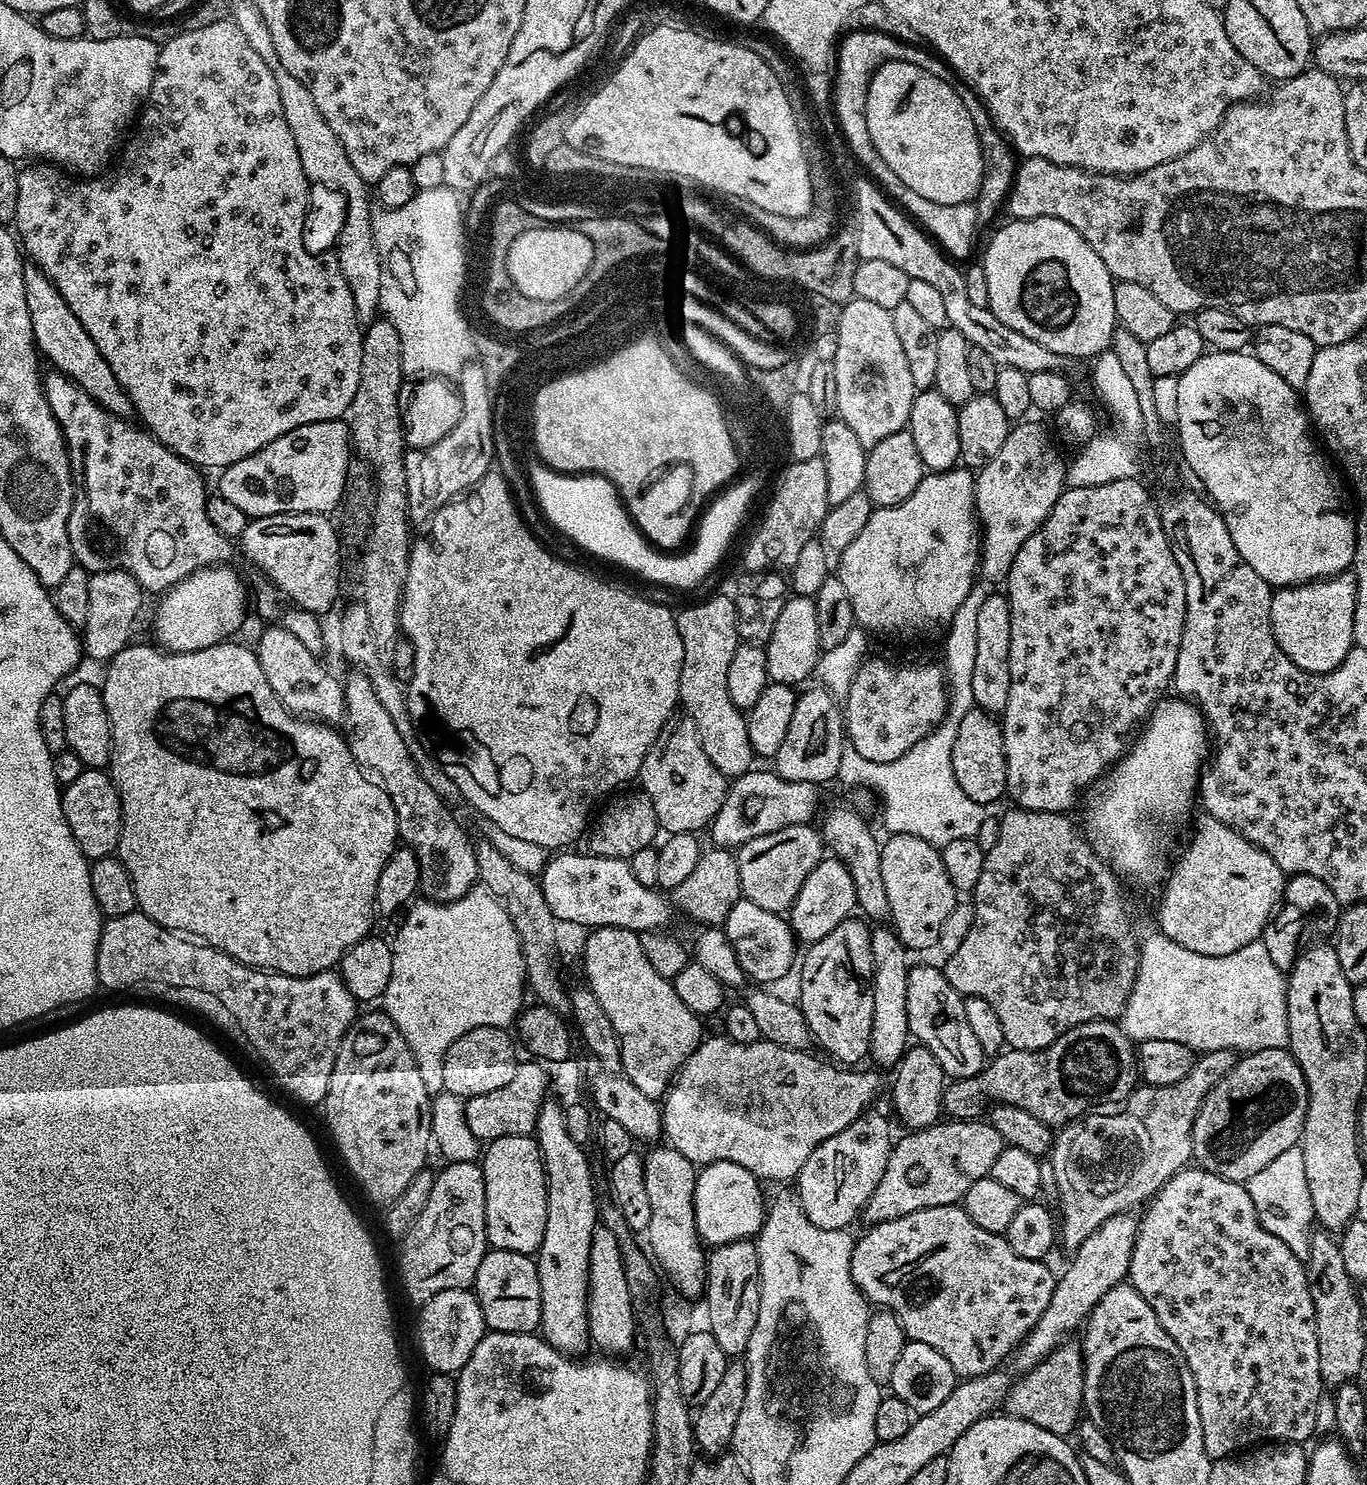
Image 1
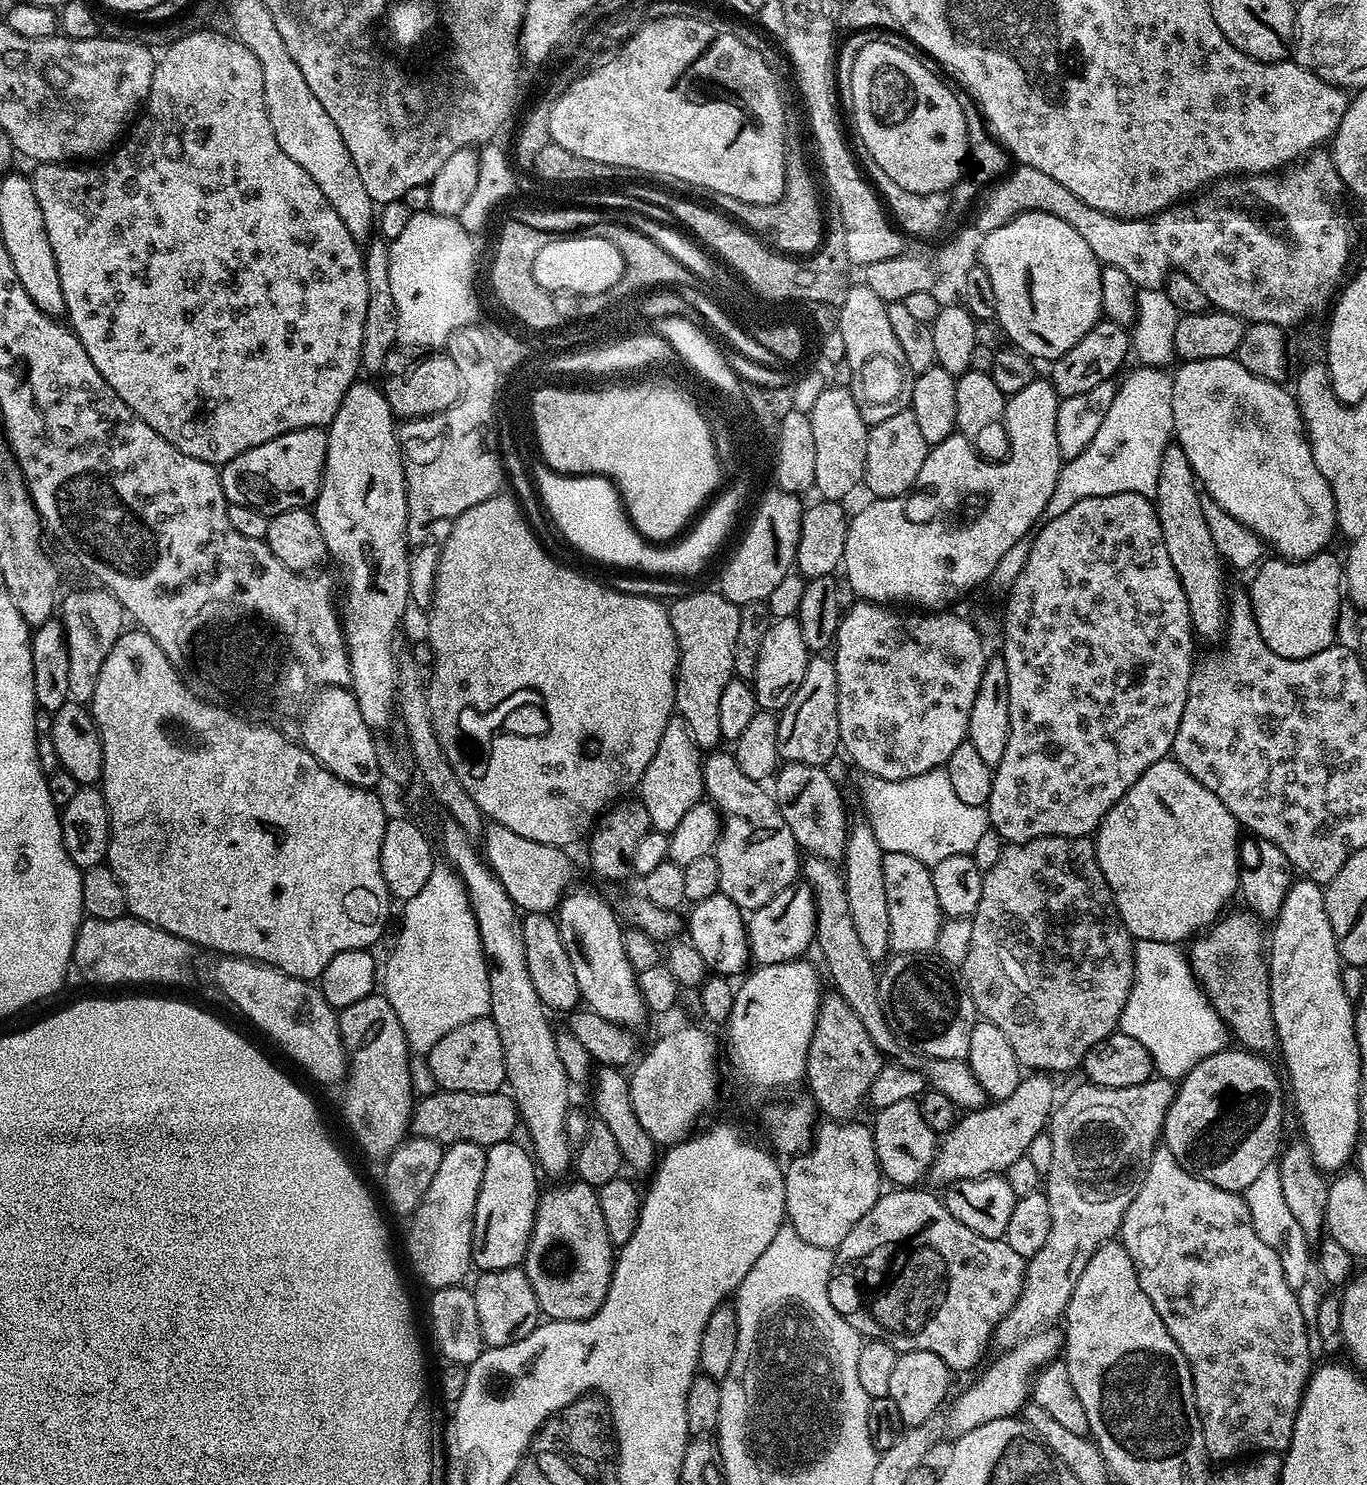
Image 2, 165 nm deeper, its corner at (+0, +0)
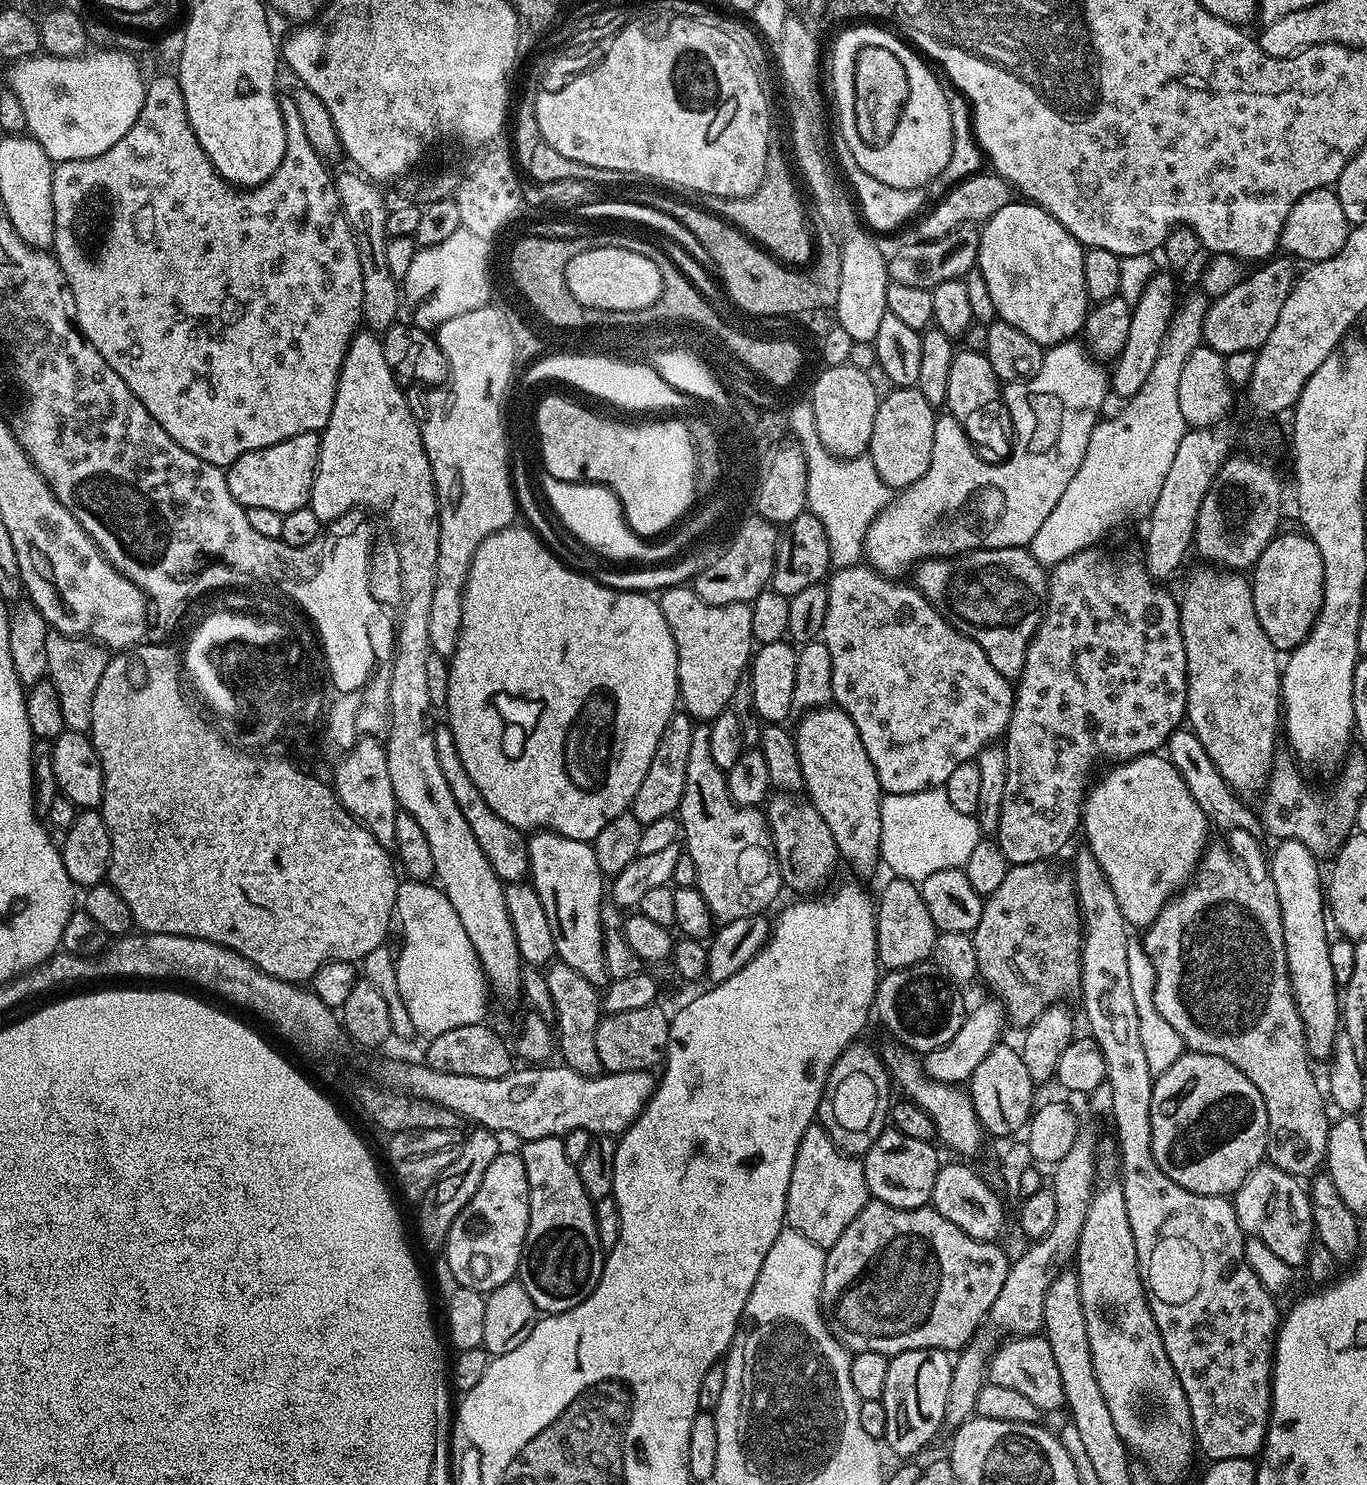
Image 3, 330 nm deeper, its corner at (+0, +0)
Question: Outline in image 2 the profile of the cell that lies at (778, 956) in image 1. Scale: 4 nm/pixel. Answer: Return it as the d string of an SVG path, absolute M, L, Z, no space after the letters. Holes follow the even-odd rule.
M720 891L715 892L710 898L695 901L691 908L692 913L686 916L687 943L692 944L694 950L698 950L702 962L713 973L729 978L739 977L750 964L745 913Z

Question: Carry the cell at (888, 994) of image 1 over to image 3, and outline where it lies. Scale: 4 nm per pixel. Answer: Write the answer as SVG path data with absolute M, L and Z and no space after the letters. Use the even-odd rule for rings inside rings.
M835 706L814 708L811 712L803 713L799 720L800 725L794 728L794 739L804 779L803 791L818 810L818 814L822 814L826 826L830 826L830 834L834 834L834 842L840 851L840 860L844 862L848 860L849 866L858 875L868 876L876 867L879 869L882 864L880 859L882 789L878 782L878 774L874 770L874 762L870 762L870 754L866 754L866 746L862 746L862 738L858 738L858 726L850 722L850 718L842 709Z

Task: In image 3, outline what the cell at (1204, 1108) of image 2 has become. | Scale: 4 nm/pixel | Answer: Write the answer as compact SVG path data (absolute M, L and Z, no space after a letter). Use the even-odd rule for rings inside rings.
M1185 1051L1166 1071L1153 1079L1150 1138L1154 1162L1158 1162L1158 1170L1162 1170L1170 1182L1178 1182L1178 1186L1194 1194L1231 1197L1262 1163L1268 1151L1266 1102L1262 1102L1258 1086L1254 1086L1238 1066L1226 1062L1226 1058Z

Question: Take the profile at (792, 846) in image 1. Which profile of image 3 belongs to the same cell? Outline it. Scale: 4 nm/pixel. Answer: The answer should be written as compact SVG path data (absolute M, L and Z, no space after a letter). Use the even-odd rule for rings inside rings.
M697 723L690 738L690 759L686 762L686 790L682 790L682 802L678 819L682 825L682 844L686 855L694 858L696 888L708 907L713 921L721 925L738 918L759 916L782 892L782 881L772 835L768 829L768 817L760 808L737 808L728 793L728 777L725 769L715 765L710 754L710 730L708 724Z

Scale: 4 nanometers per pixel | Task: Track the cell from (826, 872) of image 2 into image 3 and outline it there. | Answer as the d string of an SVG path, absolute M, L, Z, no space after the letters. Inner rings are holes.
M777 791L766 804L768 829L774 842L783 887L793 888L796 894L816 894L835 874L840 851L834 842L834 834L830 834L830 826L826 826L822 819L822 814L818 814L818 810L807 799L799 800L800 798L790 792Z

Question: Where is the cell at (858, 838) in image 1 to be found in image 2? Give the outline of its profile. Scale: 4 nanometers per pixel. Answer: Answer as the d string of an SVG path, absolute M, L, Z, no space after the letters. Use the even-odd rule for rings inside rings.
M785 763L774 777L776 805L790 826L796 843L805 853L833 862L843 861L850 819L844 809L844 796L834 777L824 766Z

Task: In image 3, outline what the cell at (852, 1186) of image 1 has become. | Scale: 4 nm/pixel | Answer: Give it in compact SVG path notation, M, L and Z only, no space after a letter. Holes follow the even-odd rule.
M812 1123L806 1134L802 1134L802 1142L794 1158L794 1170L790 1170L784 1211L787 1227L798 1230L798 1234L806 1234L814 1246L830 1249L834 1242L838 1242L846 1226L858 1218L869 1199L863 1163L857 1157L840 1151L821 1124Z

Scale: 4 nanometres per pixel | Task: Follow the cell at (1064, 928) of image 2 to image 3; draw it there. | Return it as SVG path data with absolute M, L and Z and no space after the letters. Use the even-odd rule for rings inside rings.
M1047 863L1042 864L1014 864L1011 865L1006 874L1006 878L1002 878L1002 886L998 886L998 890L994 890L994 894L990 894L984 900L984 909L982 910L982 918L978 918L978 926L970 934L974 942L974 954L978 956L978 976L982 981L988 983L988 988L993 997L1004 1005L1004 1010L1009 1021L1012 1020L1019 1026L1027 1026L1033 1024L1038 1018L1038 1014L1042 1014L1042 1010L1046 1010L1051 1004L1059 1004L1067 1001L1067 996L1077 991L1080 987L1080 941L1082 939L1082 929L1080 926L1080 911L1076 905L1076 888L1072 884L1071 875L1060 872L1051 872Z

